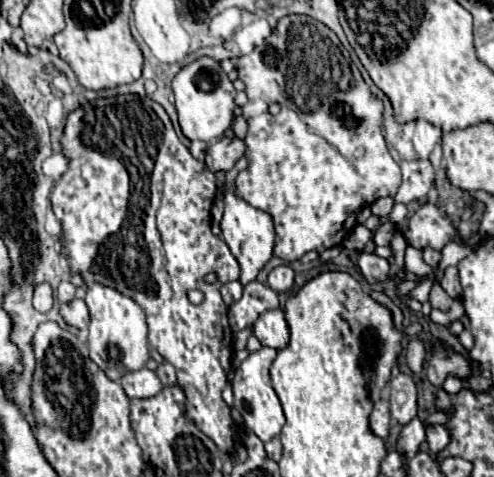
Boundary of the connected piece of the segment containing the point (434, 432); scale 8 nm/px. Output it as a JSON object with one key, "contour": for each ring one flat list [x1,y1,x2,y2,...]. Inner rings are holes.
{"contour":[[429,425,427,427,427,443,433,455,437,455,439,451,443,451,451,441,451,433,445,425]]}

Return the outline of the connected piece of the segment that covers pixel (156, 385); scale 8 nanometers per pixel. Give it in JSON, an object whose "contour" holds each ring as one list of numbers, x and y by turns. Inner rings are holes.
{"contour":[[147,367,125,373,125,375,119,379,119,383,123,385,125,393,127,393,131,399,133,399,133,397,137,397,137,399,153,397,153,395,157,395,157,393,163,389,163,385,161,385,159,377,155,375,155,371,151,371,151,369,147,369]]}

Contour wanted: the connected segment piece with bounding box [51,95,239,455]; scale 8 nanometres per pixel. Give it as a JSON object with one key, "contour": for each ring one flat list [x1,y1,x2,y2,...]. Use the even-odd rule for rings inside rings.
{"contour":[[119,95,119,97,113,97,113,99,97,99,93,103,87,103,79,109,75,109,69,117,67,117,67,123,65,123,65,131,63,131,63,137,61,137,61,145,63,145,63,151,71,157,71,163,69,163,69,169,67,173,59,179,59,183,55,185,53,193,51,193,51,203,53,203,53,211,55,215,63,221,63,235,65,235,65,251,71,259,71,267,75,273,83,275,83,279,87,283,103,283,103,285,111,285,115,287,117,291,121,291,123,295,131,297,147,315,147,325,149,325,149,343,163,355,165,361,169,361,175,371,177,371,177,383,179,387,185,391,187,395,187,417,207,435,215,441,217,449,221,453,227,453,231,455,235,451,235,437,237,437,237,431,235,431,235,423,233,423,233,417,231,417,231,409,225,405,223,397,221,397,221,391,227,383,227,375,231,371,231,359,233,359,233,331,229,327,229,321,227,321,227,305,223,303,221,295,219,295,219,287,227,281,235,281,239,277,239,263,235,263,235,257,231,255,227,243,213,235,211,233,211,205,215,201,215,193,217,193,217,185,215,185,215,173,203,169,203,165,193,159,193,155,189,153,189,149,177,139,175,135,175,129,169,121,169,115,165,113,165,109,147,99,147,97,139,97,139,95],[207,273,217,273,217,283,215,285,207,285,203,281,203,277],[187,289,201,289,205,293,205,299,201,305,191,305,189,299,187,299]]}

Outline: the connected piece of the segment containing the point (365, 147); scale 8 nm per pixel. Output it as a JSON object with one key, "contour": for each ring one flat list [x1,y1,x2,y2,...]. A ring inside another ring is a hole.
{"contour":[[287,15,277,23,263,45,237,59,239,79,245,83,249,97,249,103,243,107,243,117,249,123,245,137,245,157,249,165,237,175,235,193,251,207,273,217,275,255,285,261,297,261,309,251,323,253,333,245,341,245,355,227,357,211,381,197,395,195,401,185,401,169,389,155,381,135,383,103,371,95,343,45,339,45,337,51,327,39,337,39,337,35,323,23,307,15],[273,101,281,105,279,115,265,113]]}

